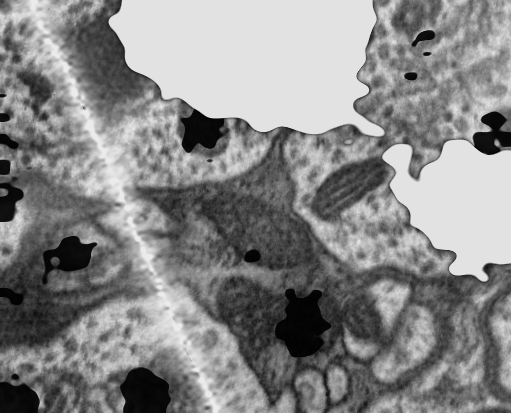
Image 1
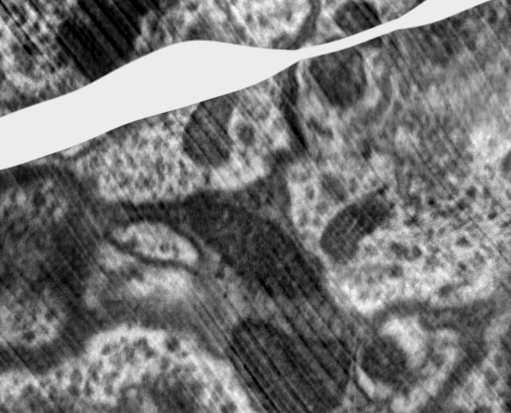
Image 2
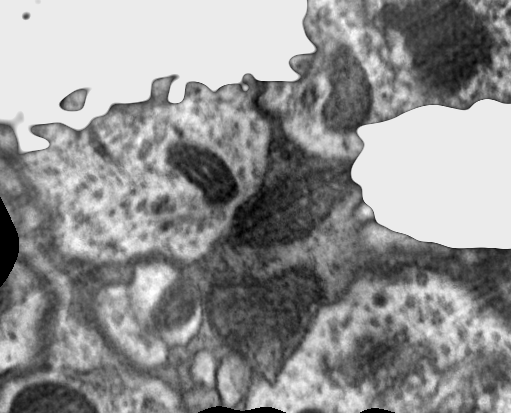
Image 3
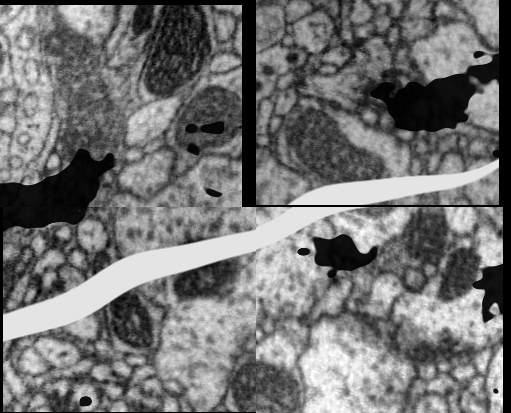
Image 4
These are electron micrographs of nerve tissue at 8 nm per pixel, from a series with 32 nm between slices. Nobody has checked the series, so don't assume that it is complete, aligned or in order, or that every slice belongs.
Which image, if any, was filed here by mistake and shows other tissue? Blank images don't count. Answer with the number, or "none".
4

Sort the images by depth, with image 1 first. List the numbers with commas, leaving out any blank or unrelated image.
1, 3, 2

